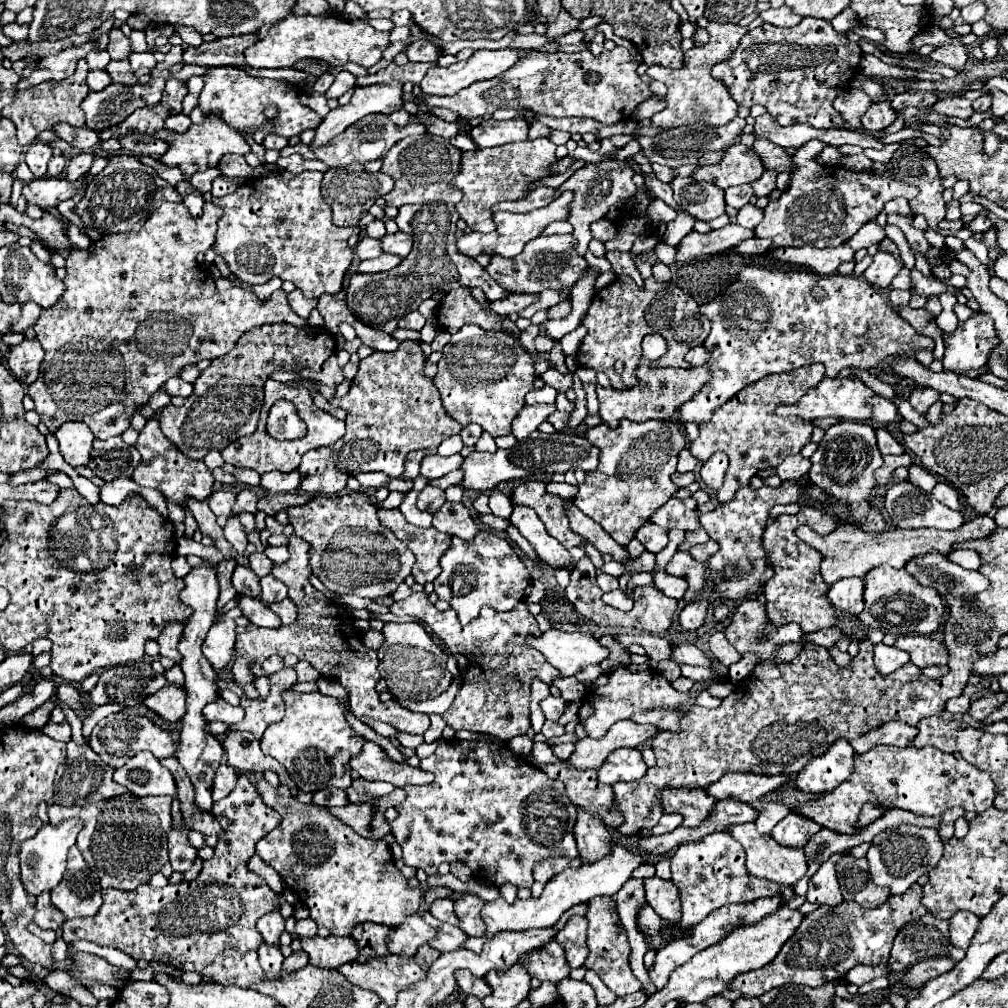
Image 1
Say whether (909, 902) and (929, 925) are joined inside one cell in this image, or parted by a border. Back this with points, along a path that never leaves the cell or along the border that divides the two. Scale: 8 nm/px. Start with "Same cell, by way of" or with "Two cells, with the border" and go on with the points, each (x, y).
Two cells, with the border (888, 965), (891, 948), (895, 936), (897, 936), (899, 930), (908, 921), (920, 918), (921, 916), (924, 916), (928, 913)

